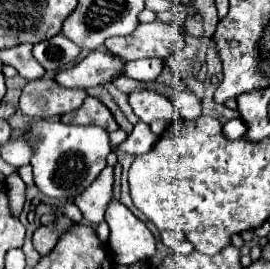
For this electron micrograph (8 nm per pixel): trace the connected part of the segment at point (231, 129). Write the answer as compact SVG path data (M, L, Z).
M230 119L222 131L224 131L224 137L228 139L240 139L246 131L246 125L242 123L242 119Z

